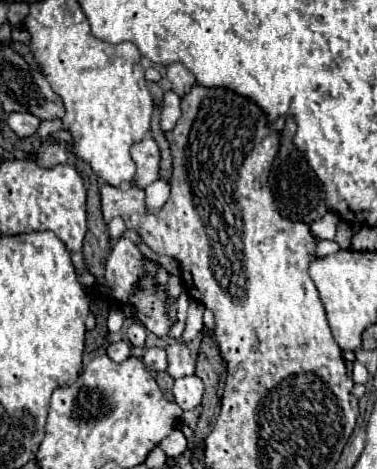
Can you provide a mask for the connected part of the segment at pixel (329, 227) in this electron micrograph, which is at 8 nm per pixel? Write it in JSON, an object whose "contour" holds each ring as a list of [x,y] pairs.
{"contour":[[[327,212],[321,220],[317,220],[317,222],[311,224],[313,236],[317,240],[333,240],[335,238],[335,224],[337,222],[339,222],[339,216],[333,214],[333,212]]]}

